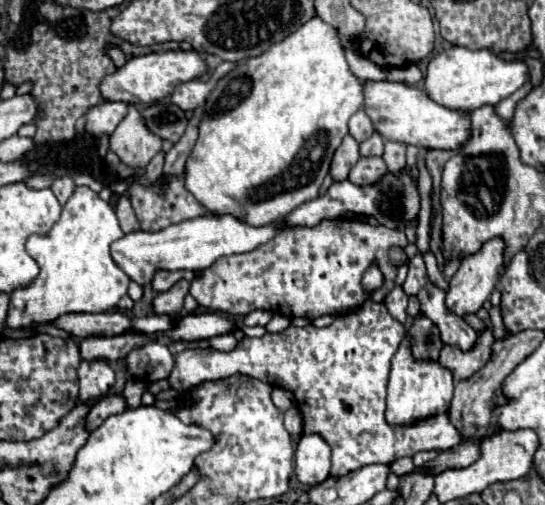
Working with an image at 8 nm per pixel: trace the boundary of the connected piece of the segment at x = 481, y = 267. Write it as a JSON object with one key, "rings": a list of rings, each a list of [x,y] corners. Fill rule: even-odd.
{"rings":[[[492,239],[488,241],[476,255],[470,255],[466,257],[456,275],[450,279],[450,287],[448,287],[448,293],[446,293],[446,305],[452,313],[456,313],[458,317],[466,317],[468,313],[476,313],[484,301],[490,297],[498,277],[502,275],[504,271],[504,265],[506,265],[506,259],[504,259],[504,241],[502,239]]]}

